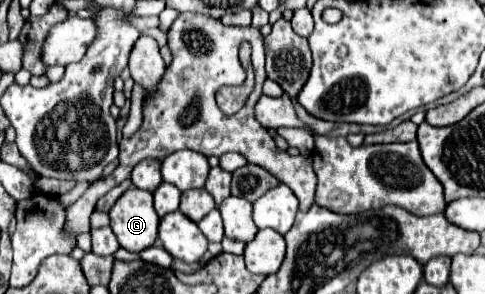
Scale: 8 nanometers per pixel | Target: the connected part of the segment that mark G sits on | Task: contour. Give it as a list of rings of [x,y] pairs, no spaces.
[[[136,187],[128,189],[110,209],[110,227],[120,247],[130,253],[140,253],[156,243],[158,219],[152,193]]]

